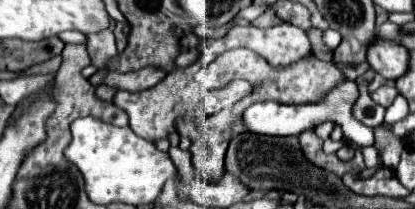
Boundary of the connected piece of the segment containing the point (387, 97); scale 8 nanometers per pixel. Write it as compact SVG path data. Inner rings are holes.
M383 85L383 87L379 87L377 91L371 93L371 99L373 99L375 103L383 105L383 107L389 107L389 105L395 101L395 97L397 97L395 87L387 87L387 85Z

